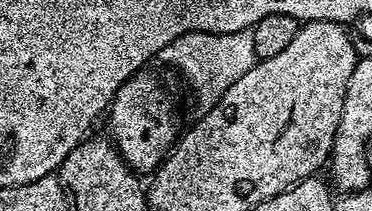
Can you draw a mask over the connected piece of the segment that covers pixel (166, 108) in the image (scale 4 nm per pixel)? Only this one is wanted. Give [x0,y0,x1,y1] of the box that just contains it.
[108,71,179,175]

